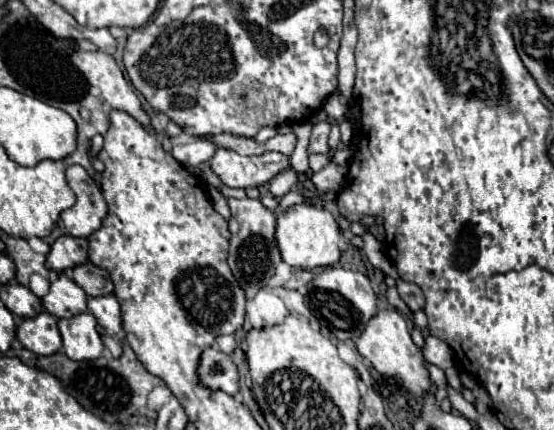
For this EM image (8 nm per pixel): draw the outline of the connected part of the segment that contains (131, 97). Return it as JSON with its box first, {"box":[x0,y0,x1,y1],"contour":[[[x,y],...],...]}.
{"box":[72,50,154,134],"contour":[[[76,50],[72,54],[72,62],[84,74],[88,84],[96,86],[102,92],[102,100],[106,104],[110,104],[114,110],[128,112],[148,132],[154,134],[154,128],[150,126],[150,116],[142,108],[132,84],[124,78],[122,70],[118,68],[118,64],[110,54],[104,54],[100,50],[96,52]]]}

